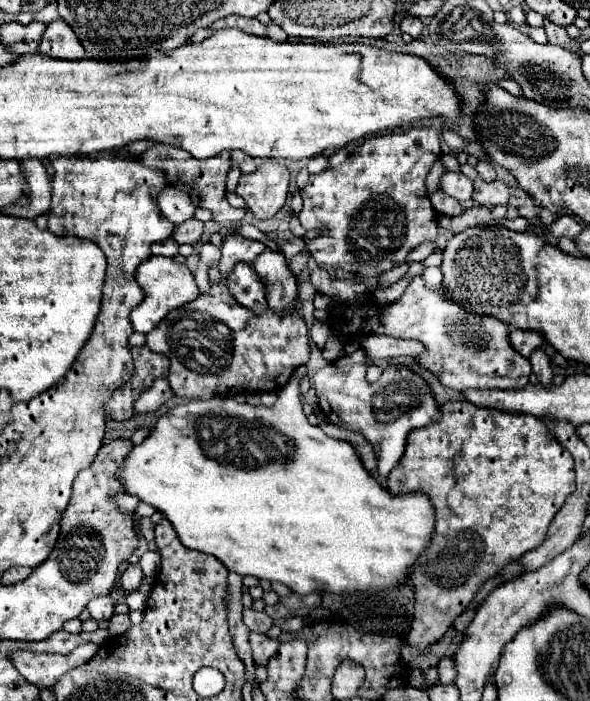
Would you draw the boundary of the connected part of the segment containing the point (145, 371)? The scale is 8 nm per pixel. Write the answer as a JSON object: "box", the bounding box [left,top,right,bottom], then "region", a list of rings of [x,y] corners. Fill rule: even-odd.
{"box":[131,345,169,391],"region":[[[147,345],[133,347],[131,355],[135,359],[133,381],[137,381],[137,387],[141,387],[141,391],[145,391],[149,387],[149,381],[159,379],[159,377],[167,377],[169,359],[165,355],[153,353]]]}

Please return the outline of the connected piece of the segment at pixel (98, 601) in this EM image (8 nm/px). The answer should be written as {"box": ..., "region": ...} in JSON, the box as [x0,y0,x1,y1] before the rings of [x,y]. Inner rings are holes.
{"box":[87,595,113,619],"region":[[[101,595],[101,597],[95,597],[91,599],[91,603],[87,605],[89,613],[93,619],[109,619],[113,615],[113,601],[109,595]]]}

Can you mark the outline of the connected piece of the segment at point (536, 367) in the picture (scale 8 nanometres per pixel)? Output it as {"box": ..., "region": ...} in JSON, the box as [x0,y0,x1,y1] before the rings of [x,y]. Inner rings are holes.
{"box":[529,349,555,387],"region":[[[537,349],[537,351],[531,353],[529,361],[531,361],[531,365],[533,365],[533,373],[537,375],[539,383],[541,383],[543,387],[551,387],[555,375],[553,375],[553,369],[551,369],[551,361],[549,361],[549,357],[547,357],[541,349]]]}

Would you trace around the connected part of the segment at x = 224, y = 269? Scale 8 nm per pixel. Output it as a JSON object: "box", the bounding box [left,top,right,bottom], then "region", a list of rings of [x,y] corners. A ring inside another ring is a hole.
{"box":[219,235,263,279],"region":[[[227,235],[223,237],[223,243],[221,243],[221,261],[219,261],[219,271],[221,271],[221,277],[225,279],[231,271],[233,271],[233,265],[239,263],[239,261],[245,261],[245,263],[253,263],[255,257],[263,251],[263,243],[259,241],[251,241],[251,239],[245,239],[241,235]]]}

